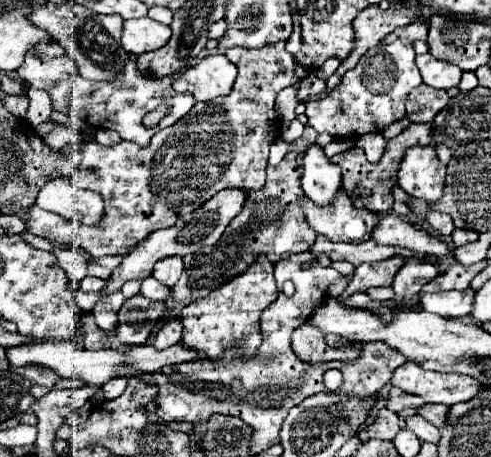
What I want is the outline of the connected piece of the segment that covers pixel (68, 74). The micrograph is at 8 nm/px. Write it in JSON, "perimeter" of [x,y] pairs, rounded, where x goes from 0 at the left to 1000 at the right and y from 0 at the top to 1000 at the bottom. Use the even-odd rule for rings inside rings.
{"perimeter":[[[114,90],[73,98],[57,116],[57,129],[49,129],[45,147],[33,160],[45,173],[49,190],[69,190],[69,195],[94,199],[106,217],[110,243],[130,247],[138,260],[171,265],[191,282],[228,282],[253,309],[269,309],[285,322],[297,322],[305,313],[305,304],[314,300],[314,291],[322,291],[326,282],[346,278],[363,260],[371,260],[399,225],[387,204],[358,204],[350,212],[338,212],[338,204],[354,204],[350,173],[346,168],[310,173],[310,168],[289,164],[277,147],[277,133],[257,133],[253,151],[240,160],[240,168],[232,177],[216,177],[216,182],[175,177],[163,168],[151,133],[143,133],[134,125],[126,98],[118,98]],[[334,225],[350,230],[350,247],[342,256],[334,256],[318,278],[297,282],[289,274],[293,252],[314,243],[322,230],[334,230]]]}

